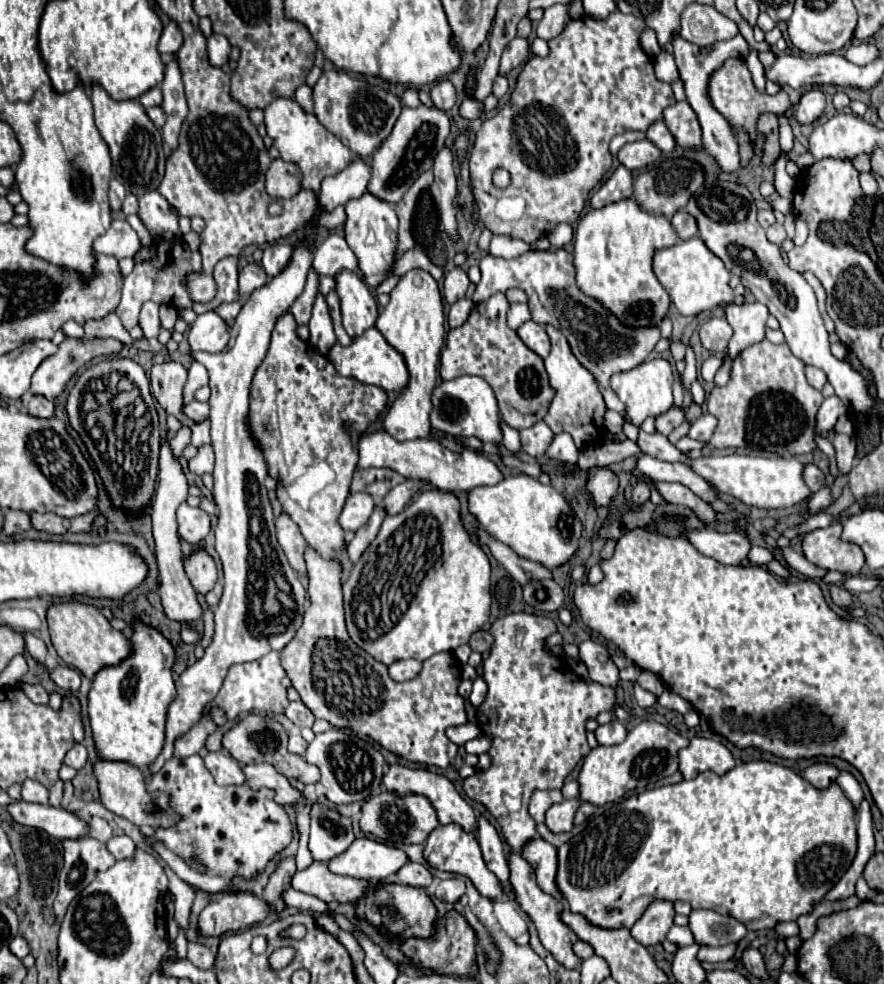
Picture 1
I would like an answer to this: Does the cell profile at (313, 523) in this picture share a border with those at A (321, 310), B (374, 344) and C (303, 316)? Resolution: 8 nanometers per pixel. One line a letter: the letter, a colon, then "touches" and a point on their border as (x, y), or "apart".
A: touches (316, 349)
B: touches (352, 377)
C: touches (293, 319)

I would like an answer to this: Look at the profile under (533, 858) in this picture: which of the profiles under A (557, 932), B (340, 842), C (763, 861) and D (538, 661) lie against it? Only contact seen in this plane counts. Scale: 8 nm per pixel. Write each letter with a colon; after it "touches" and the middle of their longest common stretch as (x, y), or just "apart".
A: touches (536, 879)
B: apart
C: touches (556, 875)
D: touches (526, 842)

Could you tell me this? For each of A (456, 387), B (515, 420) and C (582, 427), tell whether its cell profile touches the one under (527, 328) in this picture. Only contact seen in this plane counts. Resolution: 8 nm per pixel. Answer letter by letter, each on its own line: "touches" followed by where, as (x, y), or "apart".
A: apart
B: touches (528, 346)
C: touches (549, 341)

